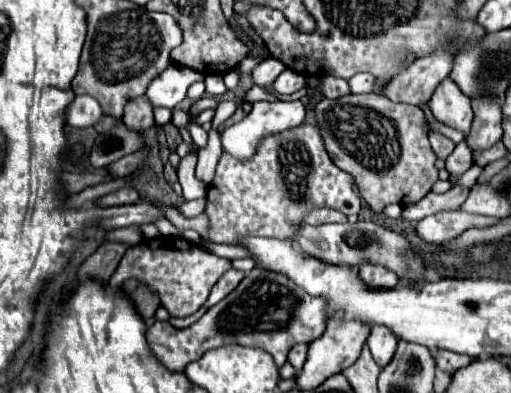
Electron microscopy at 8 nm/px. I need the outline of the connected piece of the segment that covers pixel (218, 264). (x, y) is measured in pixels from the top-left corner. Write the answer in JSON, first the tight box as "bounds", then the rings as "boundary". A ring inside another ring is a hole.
{"bounds":[108,237,232,317],"boundary":[[[158,237],[158,239],[148,239],[130,247],[124,253],[118,269],[110,277],[108,285],[120,285],[126,279],[138,279],[150,289],[160,293],[160,301],[172,317],[186,317],[196,313],[204,305],[212,285],[230,267],[232,267],[232,261],[222,259],[182,237]]]}

